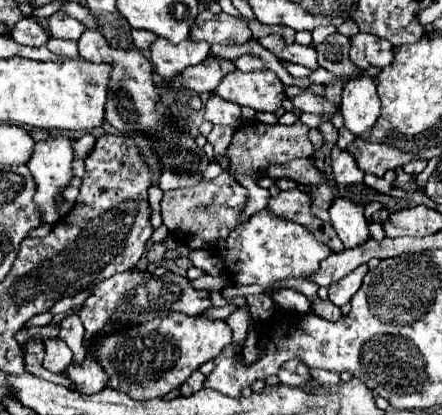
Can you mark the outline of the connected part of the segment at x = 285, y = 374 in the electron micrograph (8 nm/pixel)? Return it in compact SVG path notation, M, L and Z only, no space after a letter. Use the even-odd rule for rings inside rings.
M286 360L282 366L280 366L280 372L278 372L278 378L282 384L288 384L288 386L306 386L312 376L308 372L308 366L306 364L300 364L300 360Z

